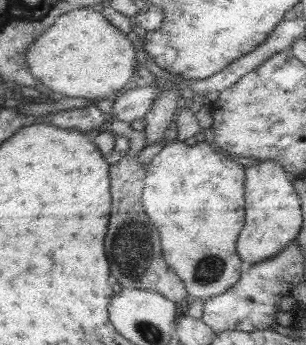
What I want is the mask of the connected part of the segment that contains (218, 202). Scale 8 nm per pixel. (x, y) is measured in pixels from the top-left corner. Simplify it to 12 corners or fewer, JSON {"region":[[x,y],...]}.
{"region":[[169,141],[141,202],[191,300],[241,277],[245,167]]}

